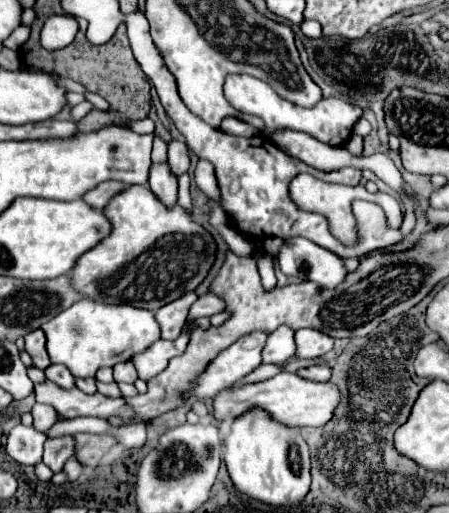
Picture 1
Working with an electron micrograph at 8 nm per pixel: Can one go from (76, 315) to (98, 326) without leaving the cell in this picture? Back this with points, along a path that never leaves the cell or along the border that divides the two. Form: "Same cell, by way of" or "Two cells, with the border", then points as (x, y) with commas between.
Same cell, by way of (88, 317)

